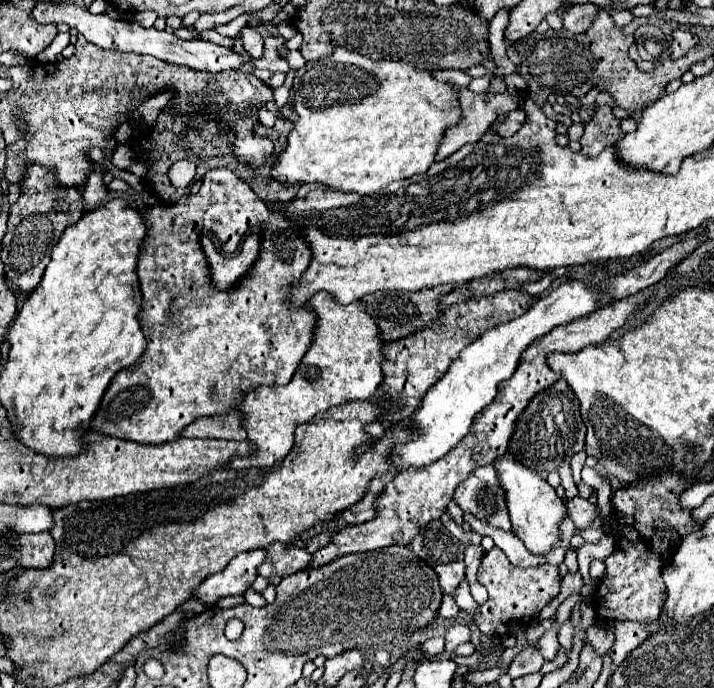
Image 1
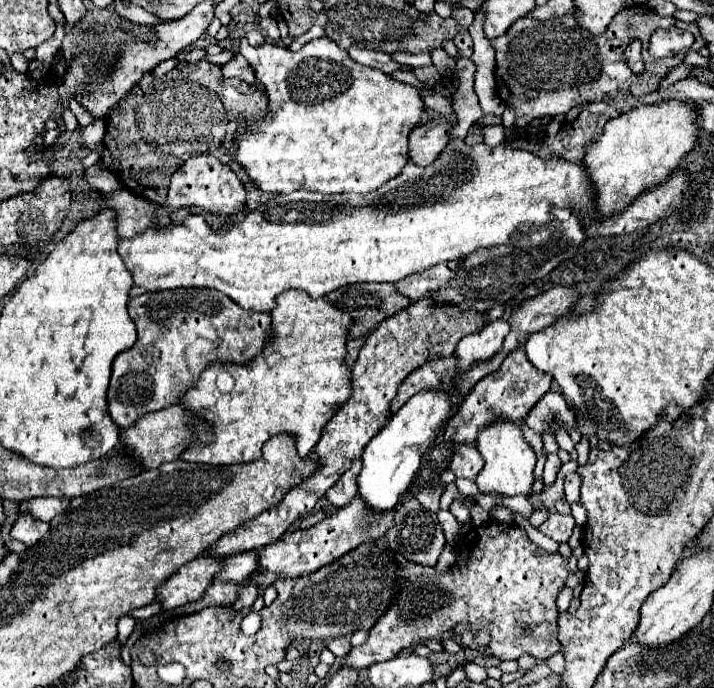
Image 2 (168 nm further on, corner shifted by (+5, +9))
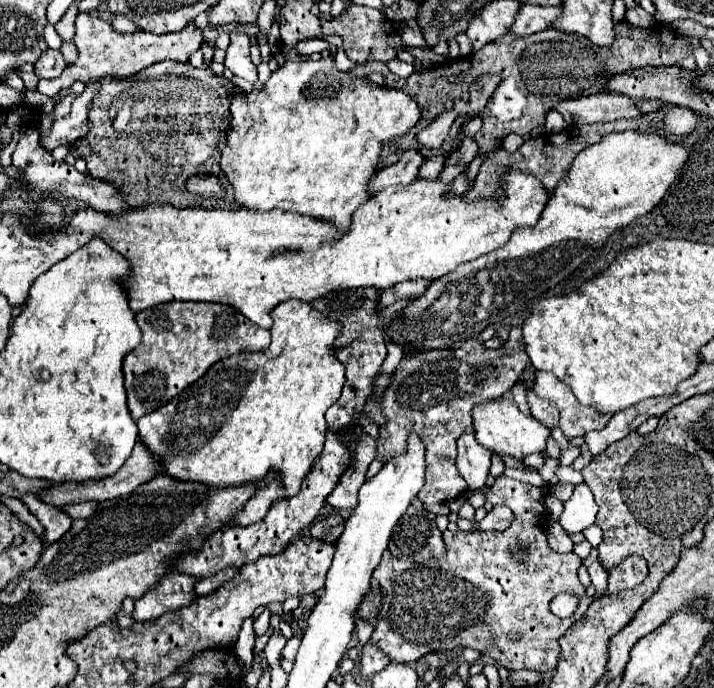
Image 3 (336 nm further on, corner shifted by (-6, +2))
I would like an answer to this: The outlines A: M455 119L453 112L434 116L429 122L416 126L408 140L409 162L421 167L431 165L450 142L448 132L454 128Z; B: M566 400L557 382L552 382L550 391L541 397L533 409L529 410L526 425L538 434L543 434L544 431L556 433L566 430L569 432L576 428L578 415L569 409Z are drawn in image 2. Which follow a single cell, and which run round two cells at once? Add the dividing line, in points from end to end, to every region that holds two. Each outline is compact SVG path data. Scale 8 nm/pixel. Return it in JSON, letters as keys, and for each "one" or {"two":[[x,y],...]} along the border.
{"A":"one","B":"one"}

